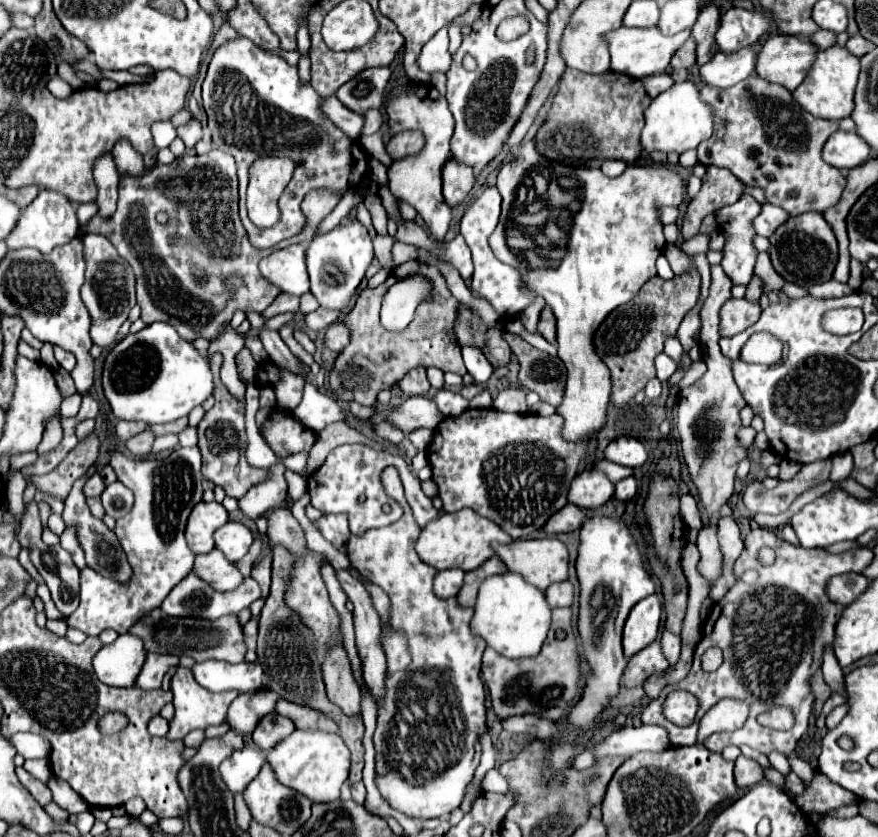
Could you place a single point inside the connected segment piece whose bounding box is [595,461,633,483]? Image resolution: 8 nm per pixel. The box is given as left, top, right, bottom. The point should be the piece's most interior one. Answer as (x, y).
(616, 473)

